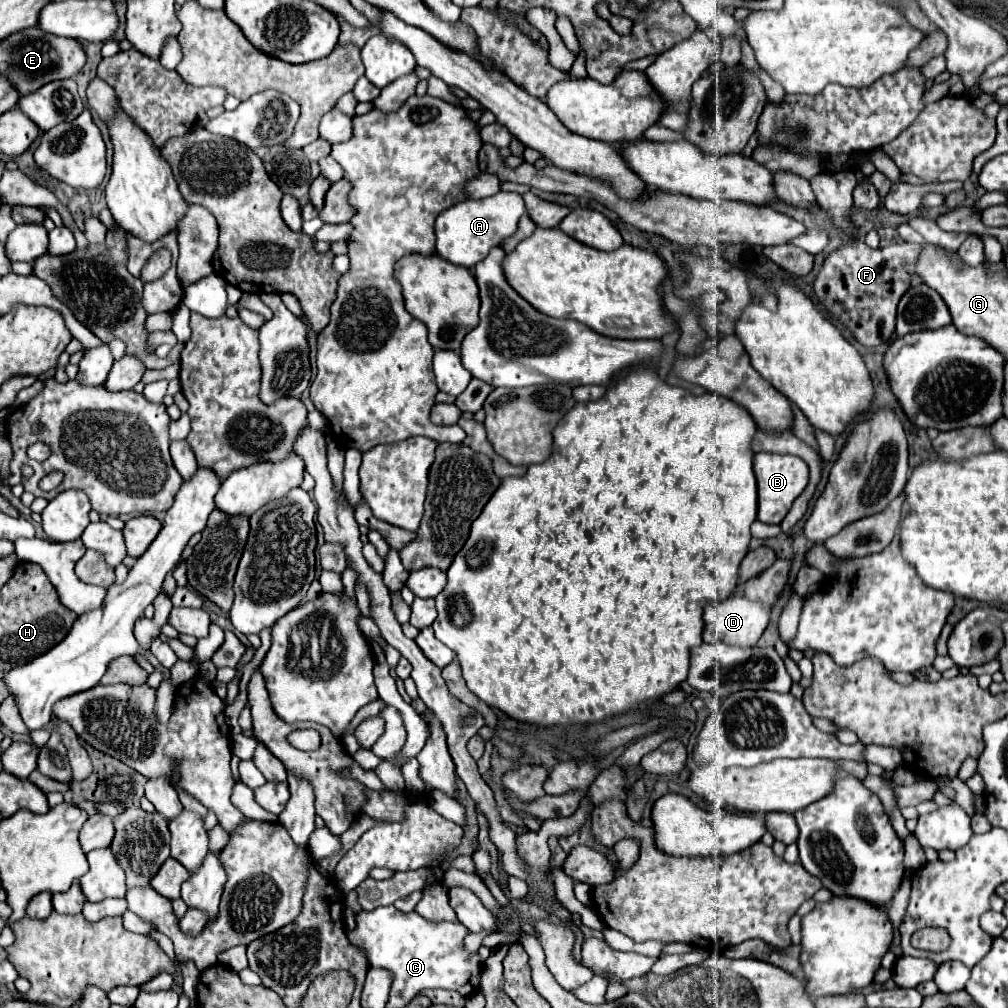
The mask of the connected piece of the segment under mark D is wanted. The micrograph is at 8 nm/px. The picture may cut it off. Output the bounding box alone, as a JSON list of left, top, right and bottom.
[703,592,771,646]

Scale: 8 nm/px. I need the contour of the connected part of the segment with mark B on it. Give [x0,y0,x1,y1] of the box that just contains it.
[753,454,809,524]

